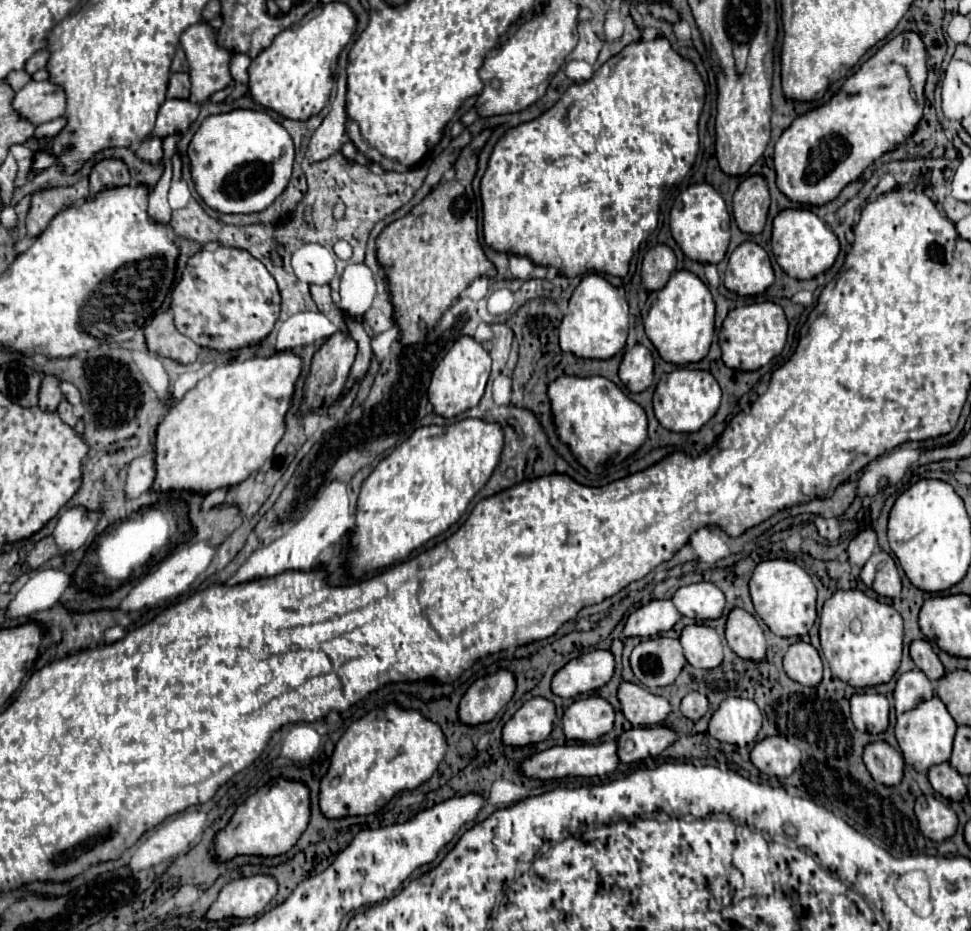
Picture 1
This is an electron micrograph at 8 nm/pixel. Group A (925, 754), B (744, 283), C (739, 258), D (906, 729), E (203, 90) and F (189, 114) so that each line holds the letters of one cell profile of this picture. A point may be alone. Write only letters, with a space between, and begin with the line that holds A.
A D
B C
E
F

